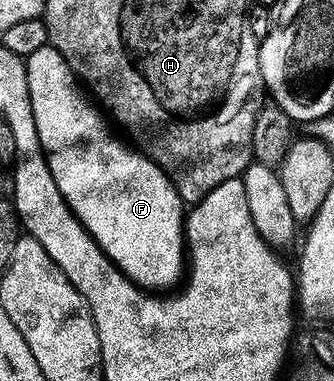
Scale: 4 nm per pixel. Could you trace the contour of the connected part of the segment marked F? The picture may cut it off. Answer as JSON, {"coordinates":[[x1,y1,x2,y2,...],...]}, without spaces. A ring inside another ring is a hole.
{"coordinates":[[49,43,38,47,34,55,26,58,26,64,34,123,38,127,40,145,48,152,48,166,52,168,58,191,104,254,125,277,149,290,164,291,160,289,174,284,180,272,186,269,186,229,182,224,182,213,180,217,182,197,173,178,151,156,143,157,108,137,103,119,84,102,76,74,54,46],[84,141,92,141,88,149,84,149]]}

